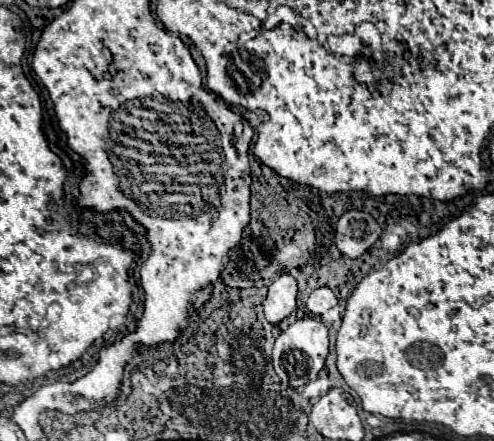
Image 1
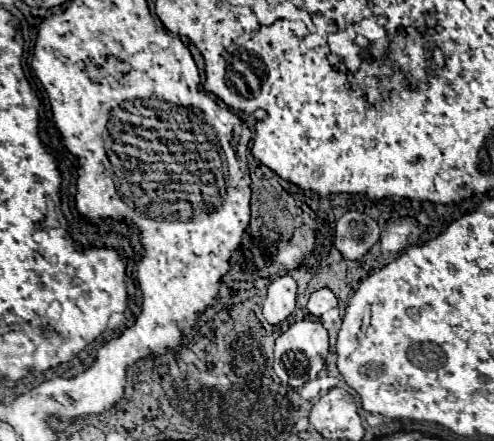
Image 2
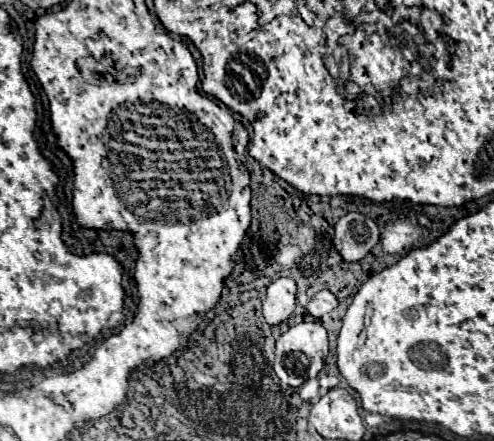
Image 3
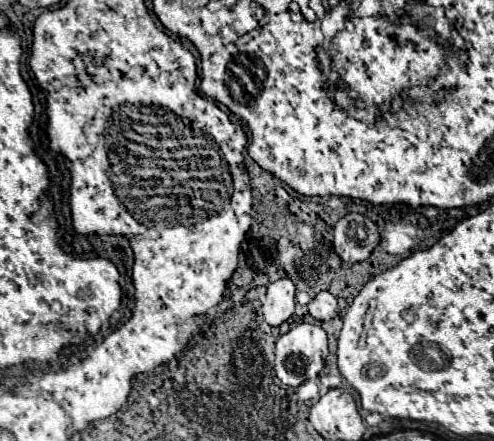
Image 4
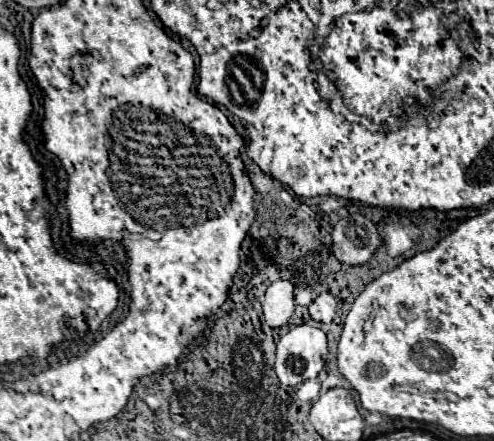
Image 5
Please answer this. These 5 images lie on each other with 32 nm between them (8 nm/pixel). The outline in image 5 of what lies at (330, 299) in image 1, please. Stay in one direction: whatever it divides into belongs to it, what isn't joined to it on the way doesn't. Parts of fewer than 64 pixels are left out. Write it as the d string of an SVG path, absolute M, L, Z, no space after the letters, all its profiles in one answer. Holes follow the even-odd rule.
M322 292L310 306L310 316L316 320L316 322L330 322L334 316L336 316L336 310L338 310L338 304L336 304L336 298L328 292Z

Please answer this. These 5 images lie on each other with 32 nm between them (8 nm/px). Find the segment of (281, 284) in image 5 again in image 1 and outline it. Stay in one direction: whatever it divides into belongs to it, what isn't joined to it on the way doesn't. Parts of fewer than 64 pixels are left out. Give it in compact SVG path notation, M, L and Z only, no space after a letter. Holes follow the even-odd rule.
M282 274L278 276L270 288L268 288L268 296L264 300L264 316L268 322L278 324L280 320L284 320L288 314L292 314L296 310L296 280L290 274Z

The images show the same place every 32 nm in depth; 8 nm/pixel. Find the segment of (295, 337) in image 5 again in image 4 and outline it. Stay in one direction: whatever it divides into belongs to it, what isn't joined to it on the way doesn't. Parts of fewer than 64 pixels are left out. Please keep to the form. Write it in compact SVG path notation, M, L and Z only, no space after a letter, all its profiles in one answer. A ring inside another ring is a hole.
M296 324L286 334L276 340L276 362L274 372L282 384L300 386L308 378L316 378L318 372L324 368L324 360L328 356L328 340L326 332L320 324Z

